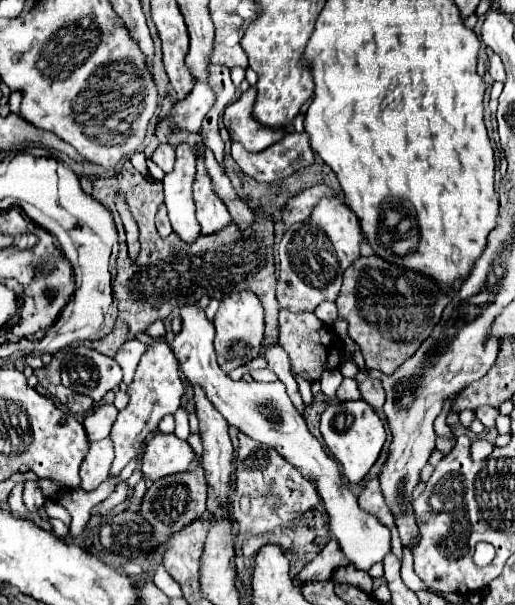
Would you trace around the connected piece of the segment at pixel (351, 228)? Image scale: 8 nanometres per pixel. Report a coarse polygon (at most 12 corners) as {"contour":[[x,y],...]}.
{"contour":[[321,198],[279,244],[279,308],[335,300],[363,242],[355,214]]}

